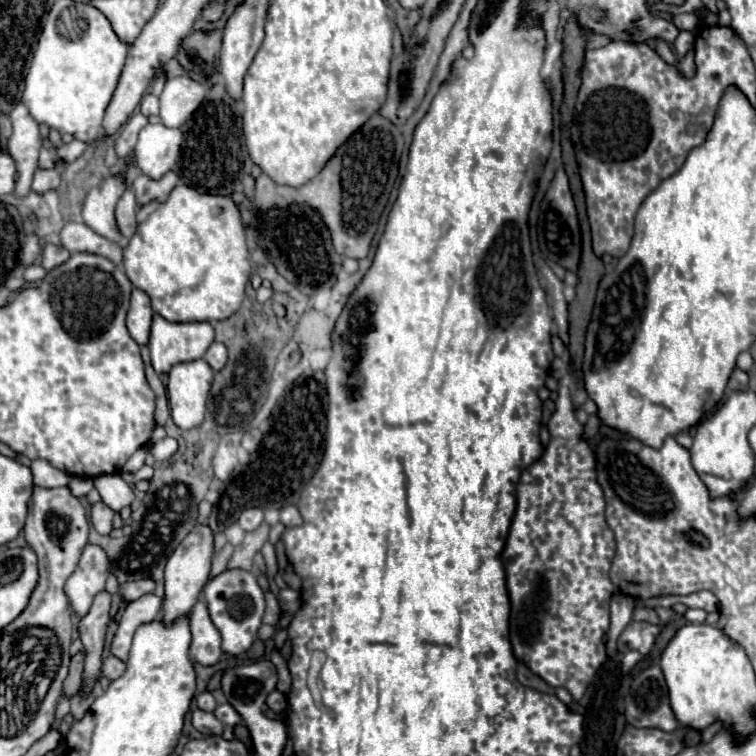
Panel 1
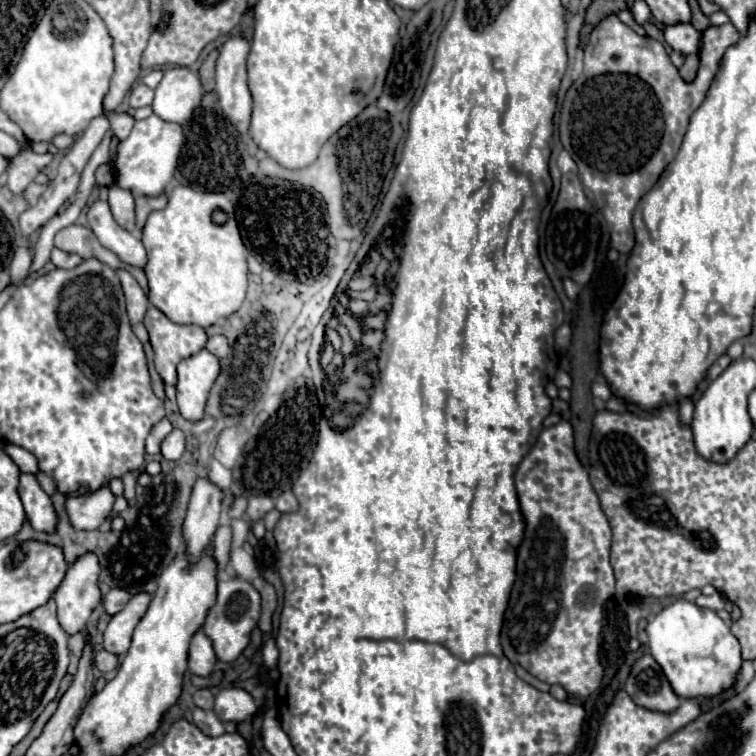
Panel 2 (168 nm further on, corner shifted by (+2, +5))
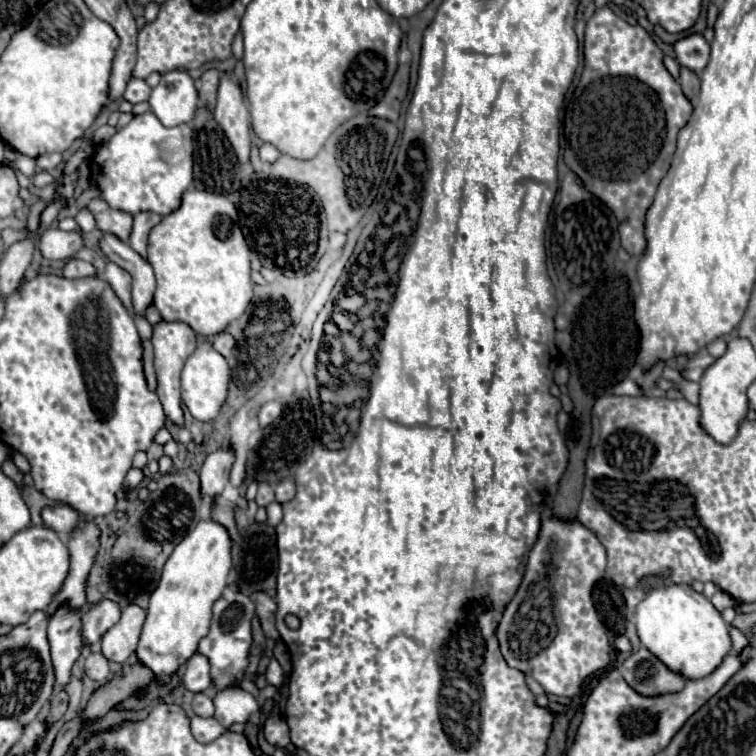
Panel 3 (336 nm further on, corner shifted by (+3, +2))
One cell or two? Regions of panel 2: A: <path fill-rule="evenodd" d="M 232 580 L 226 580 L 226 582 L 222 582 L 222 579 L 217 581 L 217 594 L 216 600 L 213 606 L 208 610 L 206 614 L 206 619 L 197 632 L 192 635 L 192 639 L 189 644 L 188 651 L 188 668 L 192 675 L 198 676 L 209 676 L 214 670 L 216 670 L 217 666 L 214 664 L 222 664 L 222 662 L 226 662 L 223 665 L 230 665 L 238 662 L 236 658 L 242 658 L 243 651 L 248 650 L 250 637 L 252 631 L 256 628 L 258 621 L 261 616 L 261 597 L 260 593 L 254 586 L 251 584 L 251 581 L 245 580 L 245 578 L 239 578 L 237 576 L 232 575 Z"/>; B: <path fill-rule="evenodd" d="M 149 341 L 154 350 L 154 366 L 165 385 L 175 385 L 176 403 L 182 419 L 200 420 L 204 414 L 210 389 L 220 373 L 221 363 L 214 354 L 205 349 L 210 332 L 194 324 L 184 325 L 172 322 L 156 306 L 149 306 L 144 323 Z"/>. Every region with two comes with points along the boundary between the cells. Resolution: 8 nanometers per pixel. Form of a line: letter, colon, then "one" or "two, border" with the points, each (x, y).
A: two, border (203, 627), (203, 631), (211, 641), (218, 662)
B: two, border (204, 349), (189, 355), (176, 365), (175, 385)

